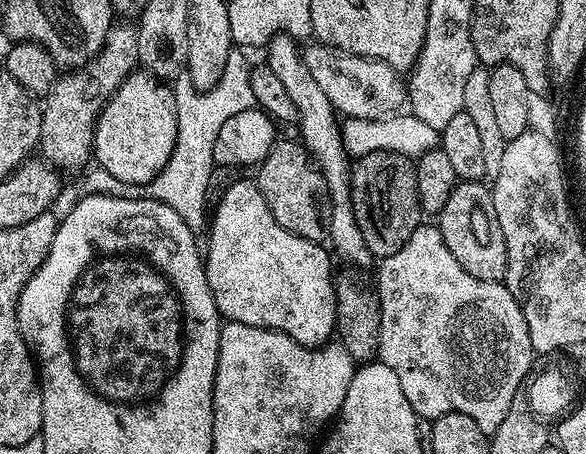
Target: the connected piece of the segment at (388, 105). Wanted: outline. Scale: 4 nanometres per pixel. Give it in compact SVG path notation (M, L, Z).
M314 43L302 50L305 67L309 67L313 79L317 79L317 84L321 86L321 92L329 98L329 103L333 103L336 114L344 118L356 117L366 121L376 121L378 117L385 117L402 110L405 105L405 81L401 78L400 70L383 61L377 61L373 57L358 57L352 53L340 53L338 49L333 49L329 45Z

